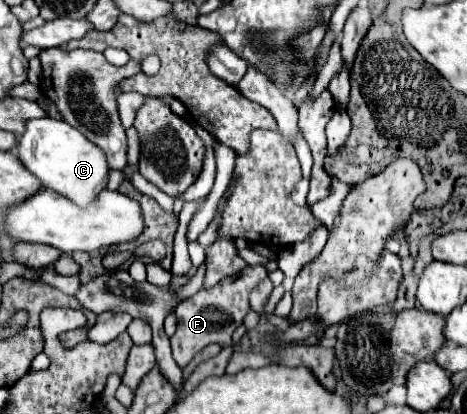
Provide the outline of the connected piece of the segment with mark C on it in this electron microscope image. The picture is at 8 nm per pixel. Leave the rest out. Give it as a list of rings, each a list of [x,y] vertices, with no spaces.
[[[53,117],[29,121],[25,135],[19,137],[17,153],[21,163],[29,171],[33,171],[47,189],[53,189],[73,199],[79,207],[89,207],[91,203],[95,203],[99,193],[107,187],[109,165],[103,149],[93,145],[81,131],[73,129],[67,121],[59,121]]]

